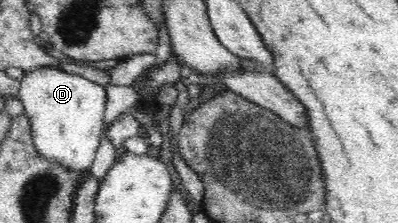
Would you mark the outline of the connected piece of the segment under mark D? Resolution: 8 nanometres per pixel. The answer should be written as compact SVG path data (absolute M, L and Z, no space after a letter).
M45 65L24 71L18 99L31 123L33 146L45 159L81 174L90 170L103 133L103 112L107 104L107 91L103 85L65 69Z

